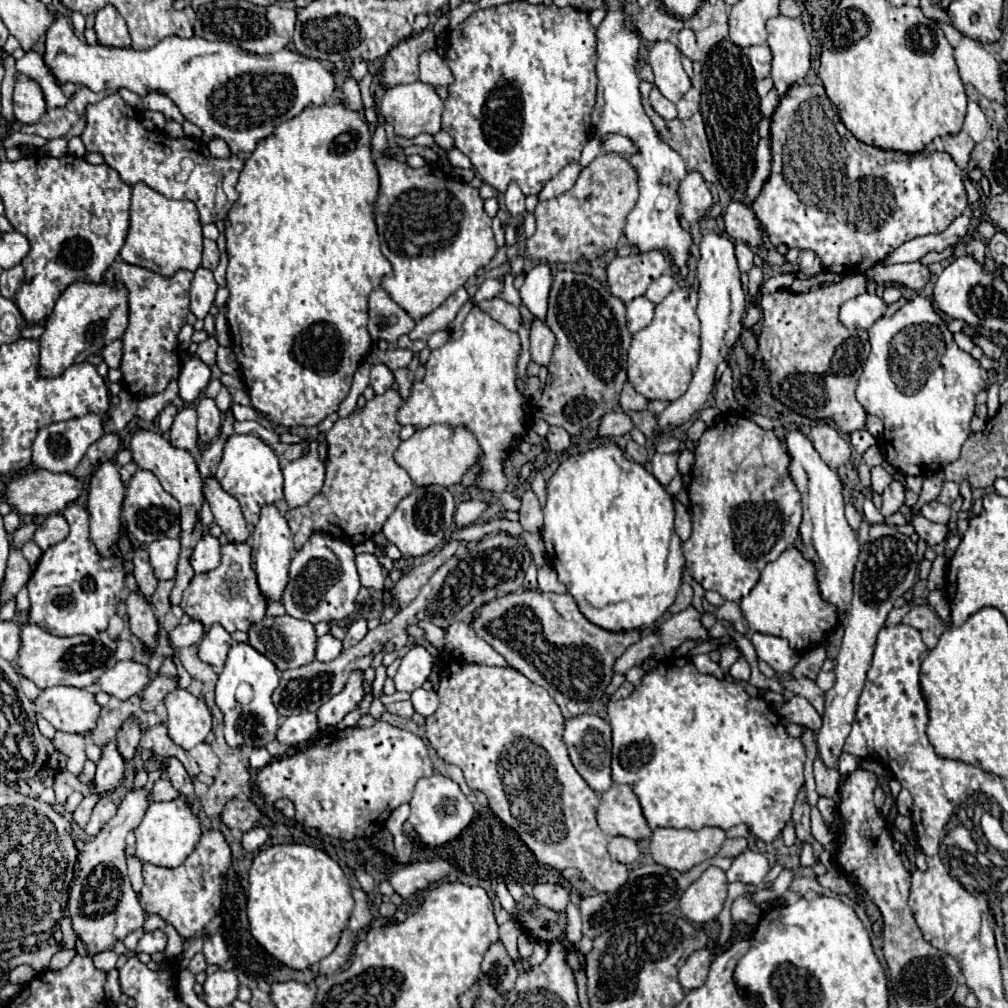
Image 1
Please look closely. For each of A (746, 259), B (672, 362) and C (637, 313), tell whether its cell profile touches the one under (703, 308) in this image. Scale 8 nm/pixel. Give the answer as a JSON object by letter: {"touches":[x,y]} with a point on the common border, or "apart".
{"A":{"touches":[736,258]},"B":{"touches":[699,350]},"C":"apart"}

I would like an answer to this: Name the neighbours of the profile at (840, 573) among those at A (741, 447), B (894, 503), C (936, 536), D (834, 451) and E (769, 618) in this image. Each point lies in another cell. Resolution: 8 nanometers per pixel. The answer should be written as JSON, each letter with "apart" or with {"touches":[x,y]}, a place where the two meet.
{"A":{"touches":[796,486]},"B":"apart","C":"apart","D":{"touches":[818,453]},"E":{"touches":[817,582]}}

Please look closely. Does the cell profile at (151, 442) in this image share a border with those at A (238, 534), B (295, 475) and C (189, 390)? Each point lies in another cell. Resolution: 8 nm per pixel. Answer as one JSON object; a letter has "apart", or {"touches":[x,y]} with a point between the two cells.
{"A":{"touches":[202,491]},"B":"apart","C":"apart"}

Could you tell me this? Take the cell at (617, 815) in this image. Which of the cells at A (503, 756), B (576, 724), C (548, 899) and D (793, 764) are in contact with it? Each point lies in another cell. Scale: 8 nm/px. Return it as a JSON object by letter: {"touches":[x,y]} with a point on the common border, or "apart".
{"A":{"touches":[596,819]},"B":{"touches":[607,790]},"C":"apart","D":{"touches":[639,802]}}

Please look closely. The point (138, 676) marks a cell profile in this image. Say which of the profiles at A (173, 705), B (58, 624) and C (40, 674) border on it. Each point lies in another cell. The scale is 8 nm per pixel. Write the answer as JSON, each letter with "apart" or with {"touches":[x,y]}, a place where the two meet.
{"A":"apart","B":"apart","C":{"touches":[103,673]}}

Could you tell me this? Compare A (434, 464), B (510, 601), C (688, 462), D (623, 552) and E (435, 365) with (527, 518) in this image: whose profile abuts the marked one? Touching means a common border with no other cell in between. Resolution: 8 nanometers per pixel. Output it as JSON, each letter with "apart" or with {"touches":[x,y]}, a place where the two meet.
{"A":"apart","B":"apart","C":"apart","D":{"touches":[542,520]},"E":{"touches":[520,503]}}

